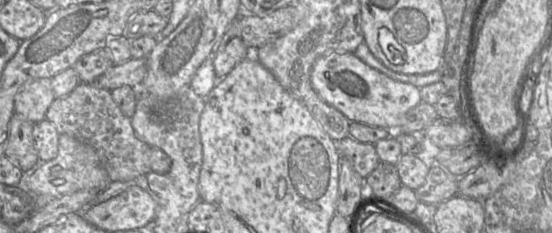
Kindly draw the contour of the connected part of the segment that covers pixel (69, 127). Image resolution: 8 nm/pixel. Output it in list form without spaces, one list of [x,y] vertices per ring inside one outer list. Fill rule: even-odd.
[[[79,83],[78,86],[76,86],[76,88],[67,96],[64,96],[61,98],[55,98],[53,100],[53,102],[51,103],[51,105],[49,106],[49,108],[47,110],[45,119],[48,120],[49,122],[51,122],[55,126],[55,128],[59,134],[70,135],[73,138],[79,140],[80,142],[87,144],[87,145],[91,146],[92,148],[94,148],[98,155],[98,158],[99,158],[99,161],[100,161],[102,167],[107,172],[110,182],[121,181],[121,182],[137,182],[137,183],[143,184],[143,178],[145,177],[146,174],[148,174],[150,172],[155,172],[158,174],[166,174],[170,170],[171,159],[169,158],[169,156],[161,149],[149,146],[148,144],[144,143],[143,141],[139,140],[136,137],[135,132],[132,128],[131,118],[126,117],[121,112],[121,110],[119,109],[119,107],[117,106],[117,104],[114,102],[114,100],[112,98],[111,91],[109,91],[107,89],[100,88],[93,84]]]

